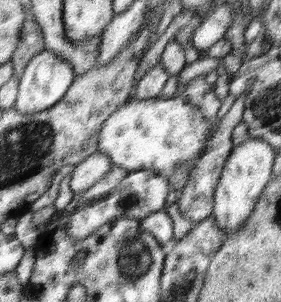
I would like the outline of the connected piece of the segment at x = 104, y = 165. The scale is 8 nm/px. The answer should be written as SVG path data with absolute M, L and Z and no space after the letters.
M96 151L92 155L75 165L70 174L70 188L75 192L82 192L100 180L114 164L106 153Z

